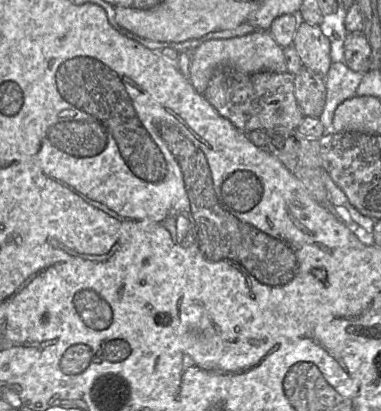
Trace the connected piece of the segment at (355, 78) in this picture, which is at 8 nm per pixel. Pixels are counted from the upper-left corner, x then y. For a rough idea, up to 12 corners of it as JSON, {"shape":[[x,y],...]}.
{"shape":[[343,61],[325,76],[326,100],[318,117],[331,130],[334,111],[356,96],[363,73]]}

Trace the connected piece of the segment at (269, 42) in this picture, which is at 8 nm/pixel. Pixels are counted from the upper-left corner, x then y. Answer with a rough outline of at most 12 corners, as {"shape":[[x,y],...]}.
{"shape":[[267,30],[209,40],[191,54],[188,79],[203,95],[213,72],[287,72]]}

